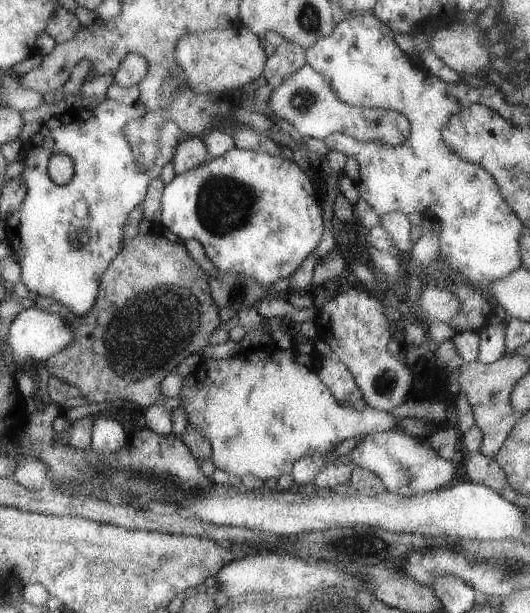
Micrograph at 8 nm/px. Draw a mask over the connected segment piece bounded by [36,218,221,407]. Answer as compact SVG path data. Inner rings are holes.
M142 219L139 224L139 231L134 238L131 238L116 255L116 258L108 265L108 268L102 273L100 286L96 295L96 300L90 310L81 315L75 315L69 308L63 306L61 302L55 301L50 297L39 296L36 301L39 309L50 311L51 313L60 315L71 328L74 338L73 343L69 344L64 350L51 356L47 361L47 370L51 376L57 376L62 382L68 382L72 386L76 386L80 390L80 394L87 398L86 402L104 402L112 403L115 400L124 400L124 402L134 402L141 407L149 407L160 397L161 382L188 356L194 353L201 354L201 350L208 345L208 337L218 326L220 326L221 318L219 317L218 306L214 306L210 294L210 285L208 275L204 273L200 266L197 265L188 255L188 251L184 246L184 242L178 238L173 232L170 232L162 222L154 220Z

